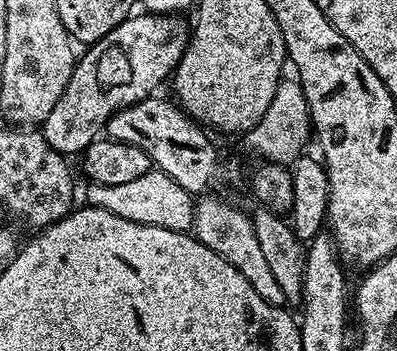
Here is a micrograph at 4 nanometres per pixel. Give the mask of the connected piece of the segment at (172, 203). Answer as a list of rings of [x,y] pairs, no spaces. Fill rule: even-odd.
[[[152,169],[145,173],[145,177],[136,177],[134,181],[124,181],[121,185],[91,183],[88,188],[86,202],[90,206],[117,213],[117,217],[125,217],[125,221],[186,232],[192,230],[195,222],[196,200],[185,189],[181,189],[181,185],[173,181],[173,177],[158,169]]]

